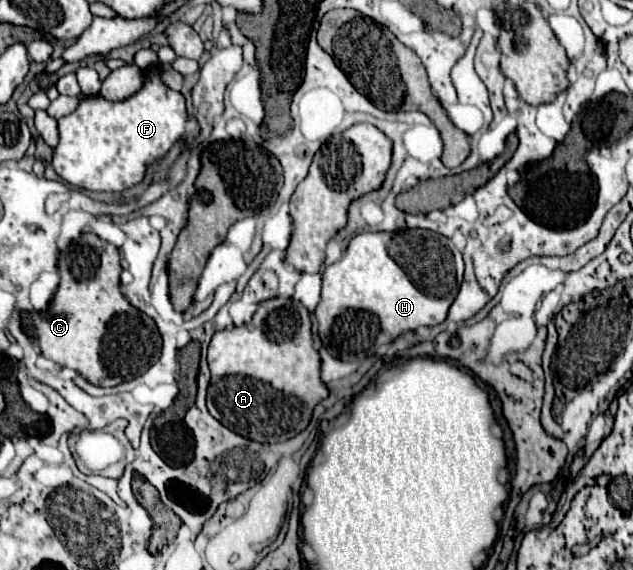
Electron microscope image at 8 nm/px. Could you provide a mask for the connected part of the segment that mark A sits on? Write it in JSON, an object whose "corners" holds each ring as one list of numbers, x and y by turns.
{"corners":[[274,297,274,299,268,299,268,301,262,301,252,317,252,321,248,325,242,325,242,327,234,327,234,329,224,329,224,331,218,331,214,333,212,341,210,341,210,347,208,347,208,367,210,367,210,385,208,385,208,411,214,419,218,419,224,427,228,427,230,431,246,437,246,439,252,439,252,441,258,441,258,443,278,443,278,441,286,441,286,439,292,439,296,437,300,431,306,429,306,425,310,423,310,417,312,417,312,409,316,407,318,401,326,399,328,397,328,389,326,385,322,383,320,379,320,355,318,351,312,347,312,323,310,323,310,315,308,315,308,309,296,301,296,299,288,299,288,297]]}

